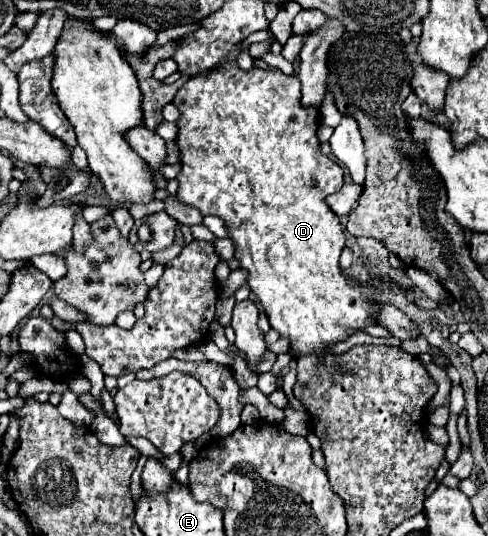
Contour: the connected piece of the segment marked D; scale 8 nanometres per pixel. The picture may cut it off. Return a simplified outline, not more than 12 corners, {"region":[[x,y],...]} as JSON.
{"region":[[297,76],[173,98],[177,198],[219,216],[297,354],[375,320]]}

